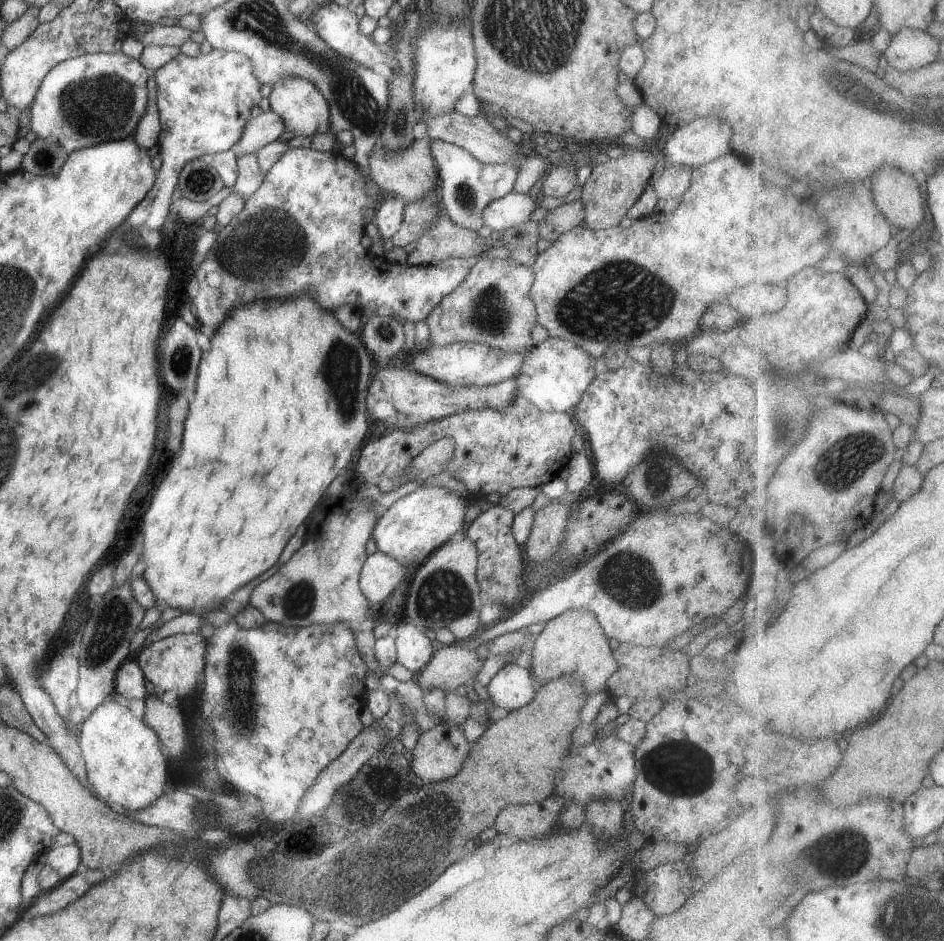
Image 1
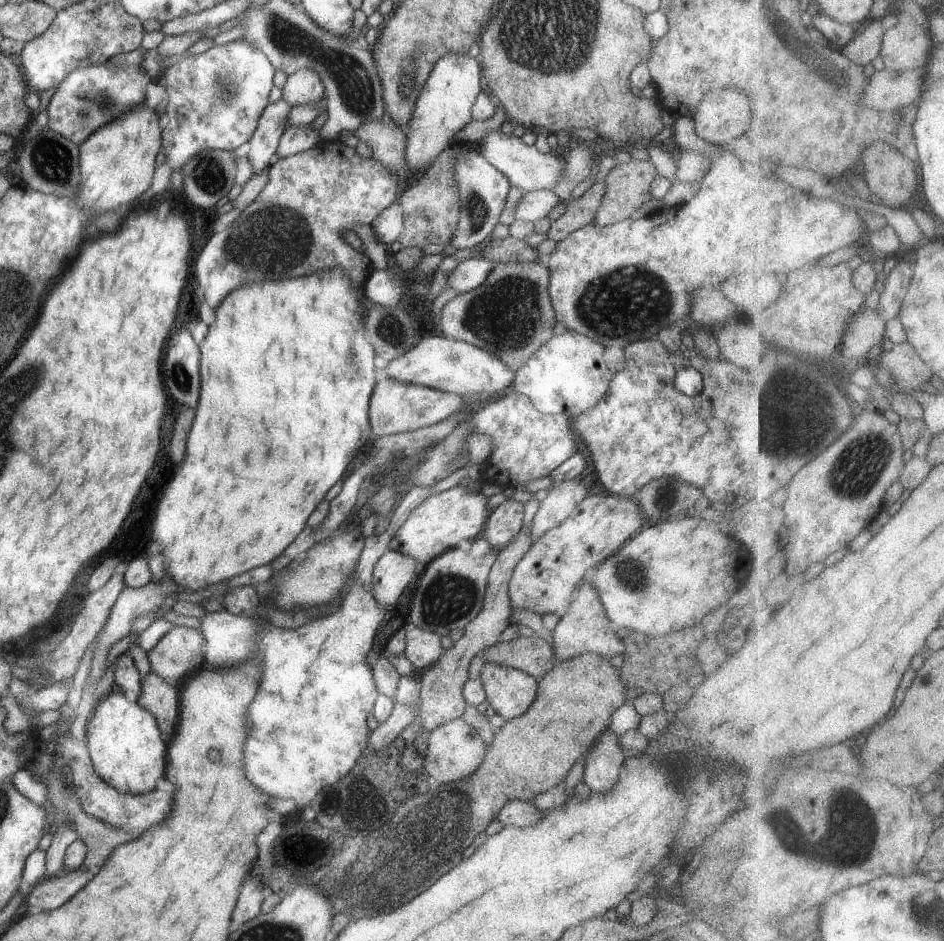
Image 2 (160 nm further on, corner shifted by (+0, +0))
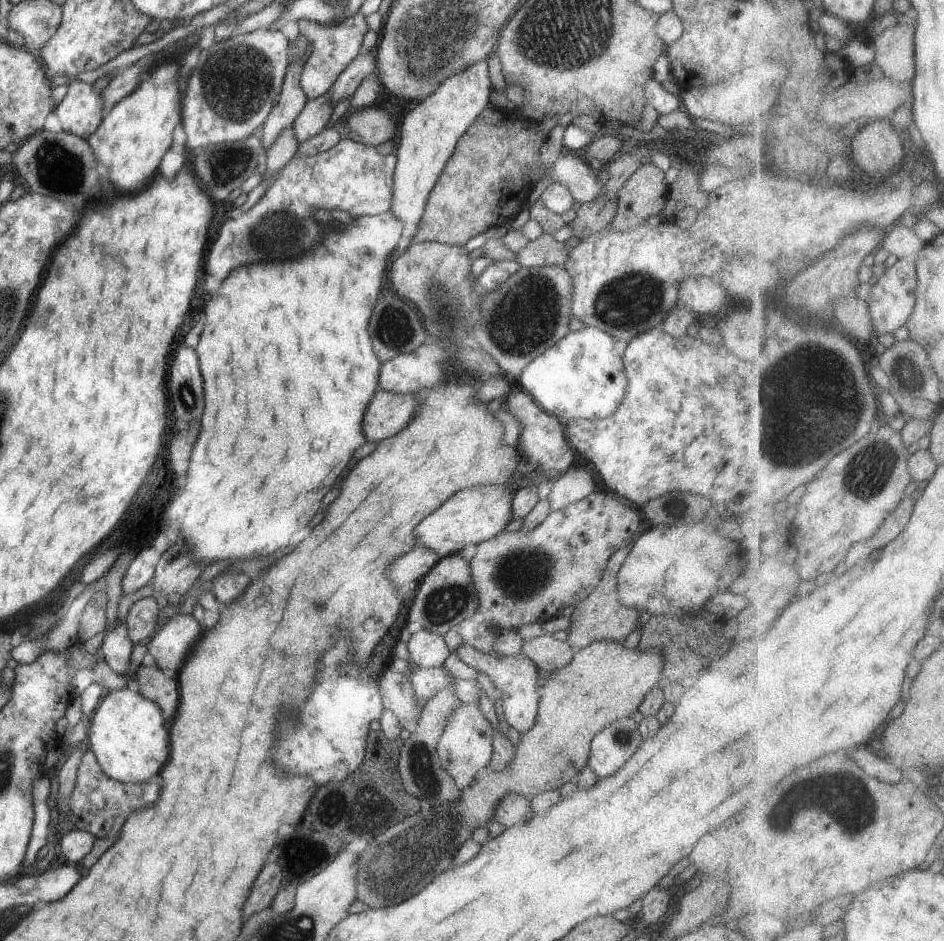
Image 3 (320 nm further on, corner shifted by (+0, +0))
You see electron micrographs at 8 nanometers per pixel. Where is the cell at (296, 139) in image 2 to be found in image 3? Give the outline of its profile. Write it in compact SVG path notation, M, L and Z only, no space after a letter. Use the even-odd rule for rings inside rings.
M328 93L318 98L307 99L293 124L298 142L301 143L321 133L328 126L334 107Z

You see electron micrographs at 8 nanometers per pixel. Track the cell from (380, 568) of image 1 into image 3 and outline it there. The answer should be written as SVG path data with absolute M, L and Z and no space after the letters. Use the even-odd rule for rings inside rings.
M416 545L405 555L398 557L389 568L390 578L395 582L397 590L402 592L417 586L421 578L441 559L431 548Z

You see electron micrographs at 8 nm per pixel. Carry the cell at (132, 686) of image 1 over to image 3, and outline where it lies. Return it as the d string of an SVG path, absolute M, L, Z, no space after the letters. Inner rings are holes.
M117 619L114 626L105 632L103 644L98 650L108 666L118 674L129 673L134 642L130 638L127 624Z

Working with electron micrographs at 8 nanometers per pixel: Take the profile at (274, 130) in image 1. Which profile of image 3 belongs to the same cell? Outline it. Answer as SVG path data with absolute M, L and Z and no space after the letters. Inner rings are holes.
M374 47L354 58L330 87L328 94L331 96L333 105L336 106L342 100L348 100L358 90L361 82L370 73L376 72L376 68Z

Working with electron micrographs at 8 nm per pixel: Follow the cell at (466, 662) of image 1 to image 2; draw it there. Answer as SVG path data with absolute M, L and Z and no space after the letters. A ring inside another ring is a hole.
M536 636L519 637L511 641L500 641L494 643L484 651L484 663L491 662L505 667L514 667L518 670L527 672L533 676L537 681L554 668L554 664L558 662L554 658L552 646L548 642L544 642Z

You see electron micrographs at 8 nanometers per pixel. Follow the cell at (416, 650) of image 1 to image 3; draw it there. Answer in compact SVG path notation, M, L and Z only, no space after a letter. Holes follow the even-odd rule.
M421 629L412 634L407 640L409 662L414 662L416 666L429 669L439 667L446 662L450 656L450 650L444 641L444 636Z

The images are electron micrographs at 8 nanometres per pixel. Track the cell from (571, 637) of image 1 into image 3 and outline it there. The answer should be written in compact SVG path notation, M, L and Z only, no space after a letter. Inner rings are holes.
M630 539L609 558L606 570L598 586L575 606L574 612L571 614L572 624L568 630L568 636L569 641L576 648L588 646L592 641L602 639L625 640L628 634L638 626L638 611L624 606L617 593L617 580L620 567L630 550L632 550L634 543L634 539Z

